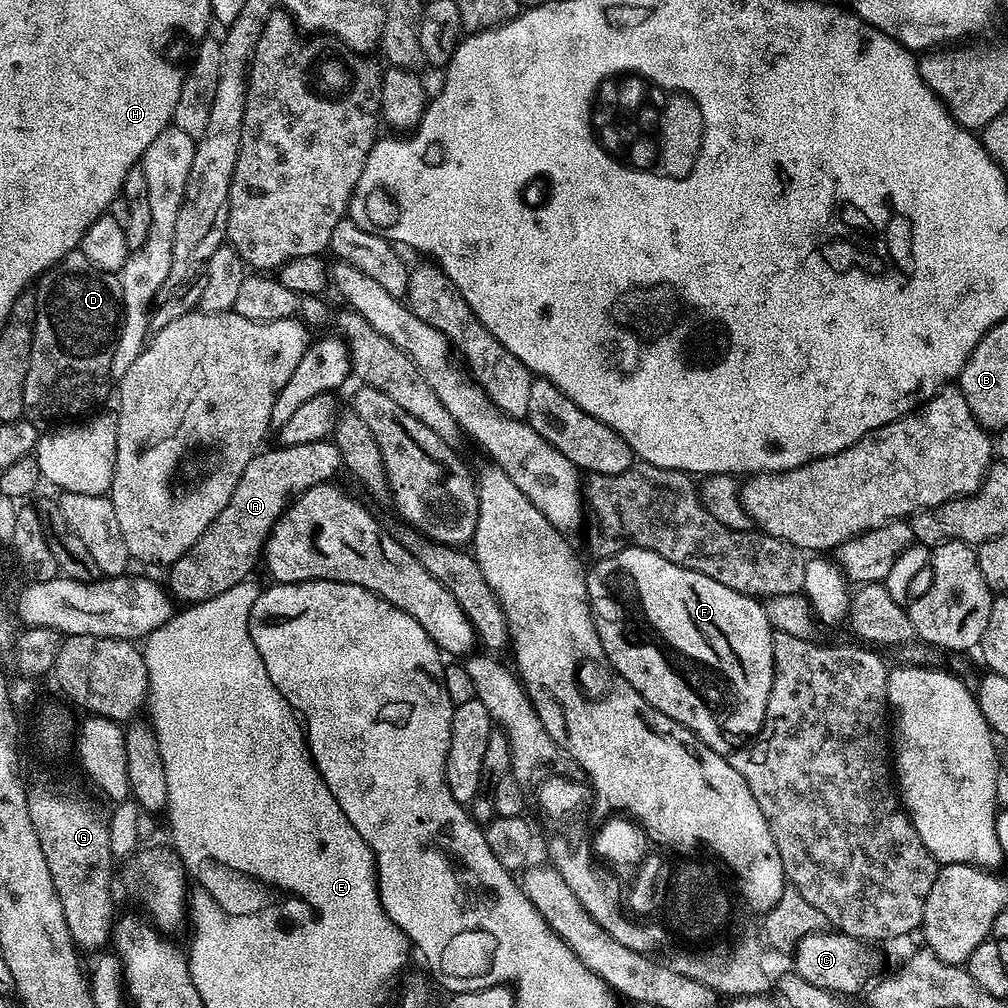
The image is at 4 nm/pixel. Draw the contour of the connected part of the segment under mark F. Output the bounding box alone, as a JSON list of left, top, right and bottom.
[586,547,774,754]

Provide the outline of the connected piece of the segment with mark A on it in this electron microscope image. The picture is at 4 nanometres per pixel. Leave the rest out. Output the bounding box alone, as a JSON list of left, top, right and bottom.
[167,439,338,605]

